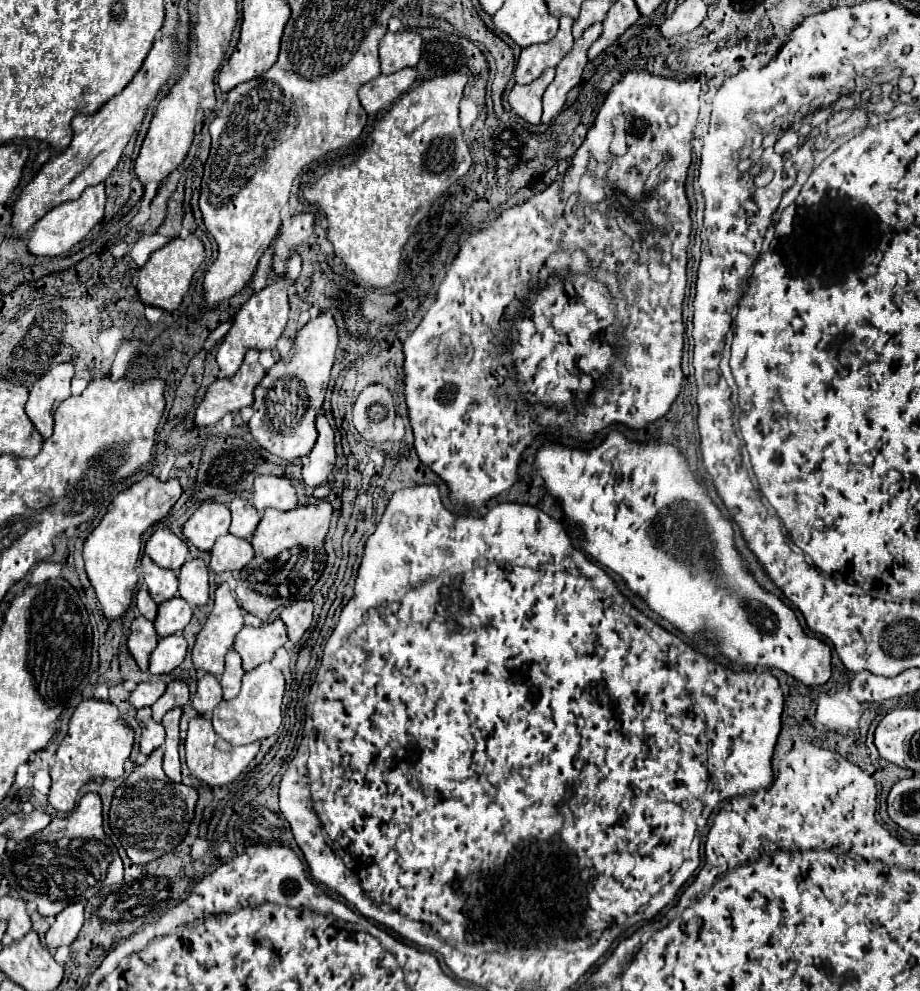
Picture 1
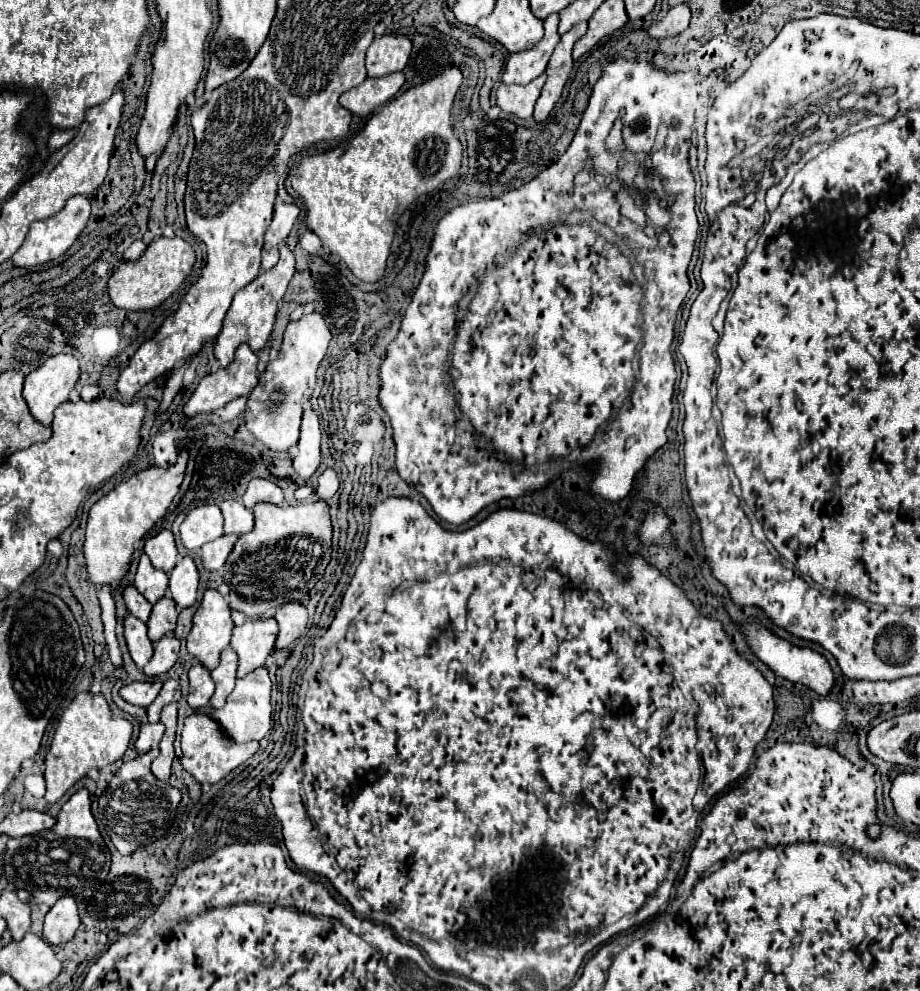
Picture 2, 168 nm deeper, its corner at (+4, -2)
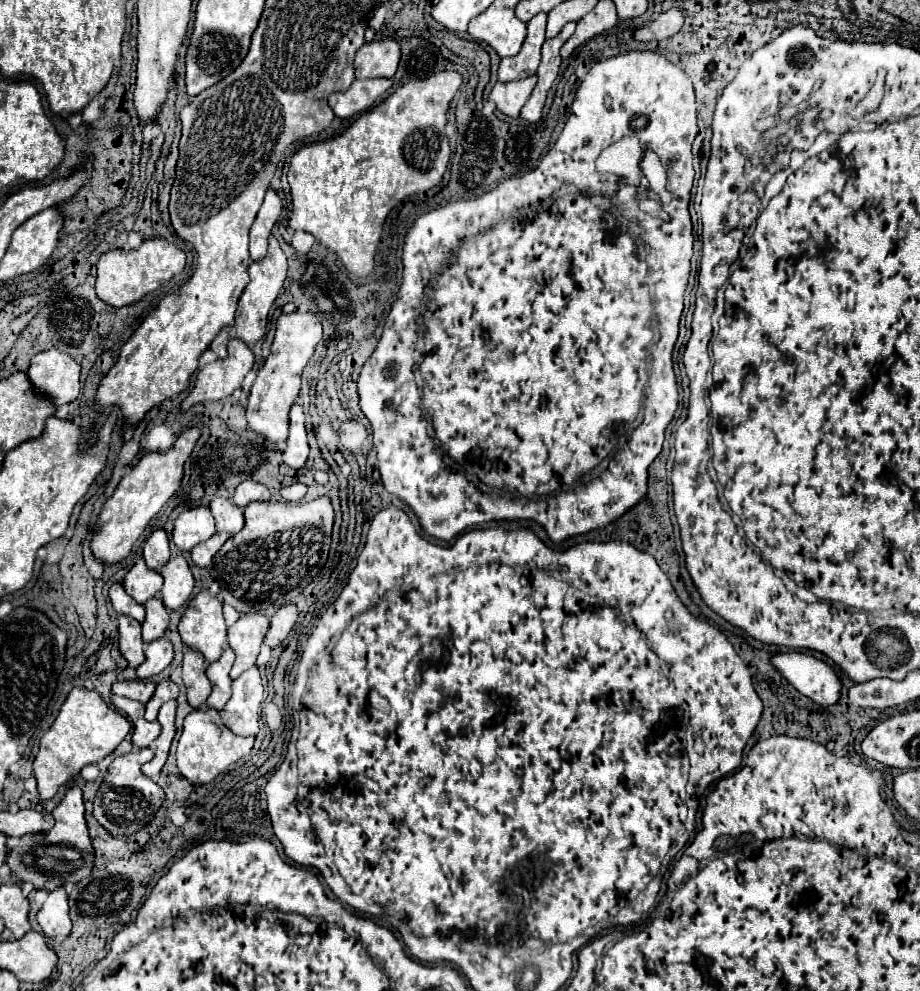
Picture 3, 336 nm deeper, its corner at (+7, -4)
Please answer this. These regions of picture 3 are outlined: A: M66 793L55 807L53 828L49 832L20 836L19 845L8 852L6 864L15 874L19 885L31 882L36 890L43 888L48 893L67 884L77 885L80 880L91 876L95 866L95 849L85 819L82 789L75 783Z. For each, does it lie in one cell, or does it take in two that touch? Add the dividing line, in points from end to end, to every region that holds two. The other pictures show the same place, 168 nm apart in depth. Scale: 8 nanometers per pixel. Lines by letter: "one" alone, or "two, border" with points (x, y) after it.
A: one

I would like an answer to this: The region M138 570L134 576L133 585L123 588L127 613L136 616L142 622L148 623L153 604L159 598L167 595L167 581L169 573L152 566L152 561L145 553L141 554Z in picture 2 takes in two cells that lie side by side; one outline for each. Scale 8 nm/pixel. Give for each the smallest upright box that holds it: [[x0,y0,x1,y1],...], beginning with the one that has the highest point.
[[133,553,169,604],[122,585,153,623]]

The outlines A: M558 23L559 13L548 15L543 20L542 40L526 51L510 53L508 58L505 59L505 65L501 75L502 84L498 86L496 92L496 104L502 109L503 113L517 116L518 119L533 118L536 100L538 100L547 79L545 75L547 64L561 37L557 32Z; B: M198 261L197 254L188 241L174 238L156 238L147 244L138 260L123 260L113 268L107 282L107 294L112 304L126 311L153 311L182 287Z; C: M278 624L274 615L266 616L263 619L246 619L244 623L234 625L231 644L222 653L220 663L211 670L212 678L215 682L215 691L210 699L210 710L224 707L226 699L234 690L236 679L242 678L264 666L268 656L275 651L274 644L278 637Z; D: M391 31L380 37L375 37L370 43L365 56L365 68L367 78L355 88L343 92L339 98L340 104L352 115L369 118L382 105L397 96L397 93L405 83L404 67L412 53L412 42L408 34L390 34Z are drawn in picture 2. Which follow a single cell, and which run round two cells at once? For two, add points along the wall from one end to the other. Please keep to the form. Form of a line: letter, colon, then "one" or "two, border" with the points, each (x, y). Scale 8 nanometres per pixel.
A: two, border (544, 73), (542, 72), (524, 84), (502, 83)
B: one
C: two, border (229, 647), (237, 655), (237, 677)
D: two, border (402, 71), (394, 71), (379, 77), (367, 77)

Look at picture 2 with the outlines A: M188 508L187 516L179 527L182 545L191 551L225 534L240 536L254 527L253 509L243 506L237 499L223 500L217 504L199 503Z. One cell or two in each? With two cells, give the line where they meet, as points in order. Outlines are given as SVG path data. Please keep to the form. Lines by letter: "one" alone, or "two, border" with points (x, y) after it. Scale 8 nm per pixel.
A: two, border (219, 505), (218, 508), (221, 511), (222, 517), (222, 530), (224, 532)

